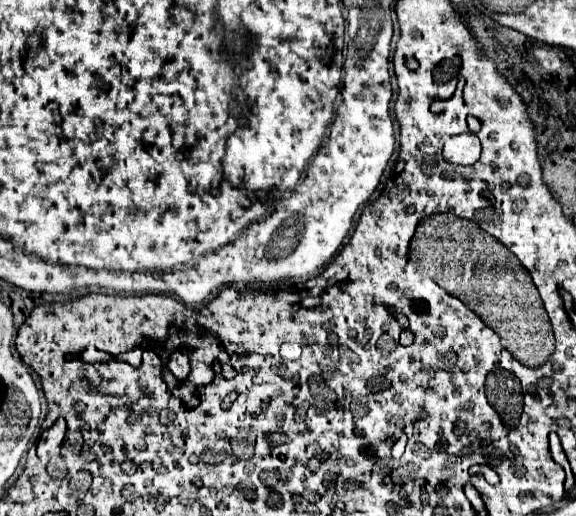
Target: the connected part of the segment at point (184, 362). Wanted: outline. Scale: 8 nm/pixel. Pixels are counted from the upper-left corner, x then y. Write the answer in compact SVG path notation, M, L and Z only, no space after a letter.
M174 352L174 354L170 356L168 368L172 370L172 374L174 374L176 378L180 378L180 382L186 380L188 374L190 374L190 364L188 364L188 358L186 358L184 352Z

